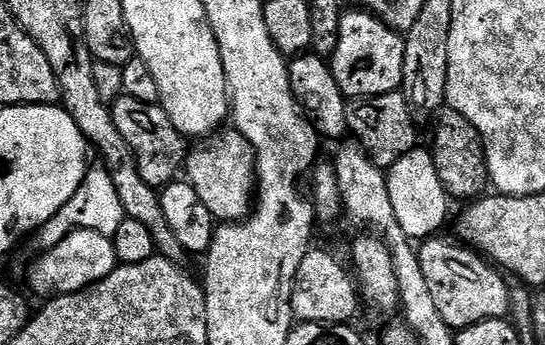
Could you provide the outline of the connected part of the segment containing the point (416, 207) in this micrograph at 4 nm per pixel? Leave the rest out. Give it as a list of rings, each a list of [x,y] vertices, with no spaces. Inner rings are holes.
[[[416,148],[405,152],[397,164],[386,171],[389,188],[389,204],[393,204],[393,216],[397,216],[397,224],[401,224],[401,232],[405,232],[408,240],[426,240],[438,235],[439,230],[447,222],[447,189],[441,184],[441,176],[437,176],[435,156],[430,149]]]

